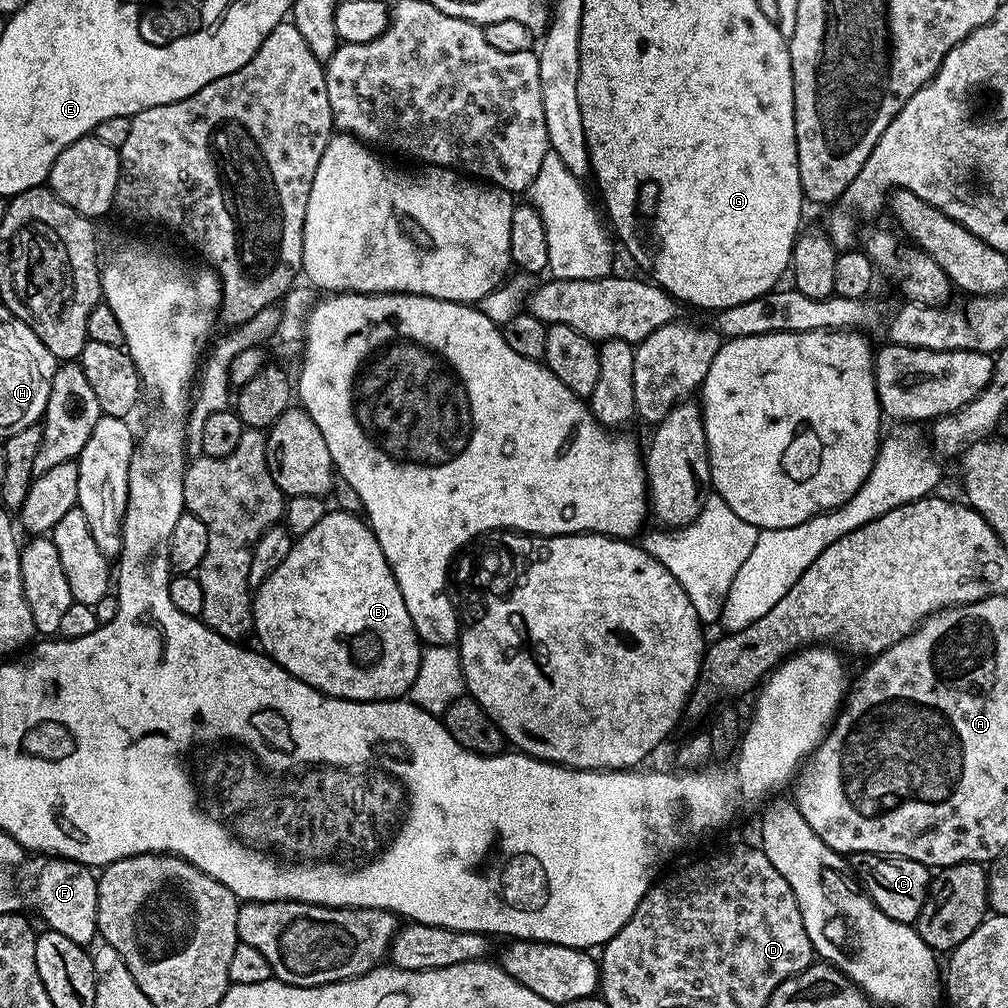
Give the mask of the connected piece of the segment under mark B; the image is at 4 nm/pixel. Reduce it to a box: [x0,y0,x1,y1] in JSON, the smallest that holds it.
[252,510,422,700]

